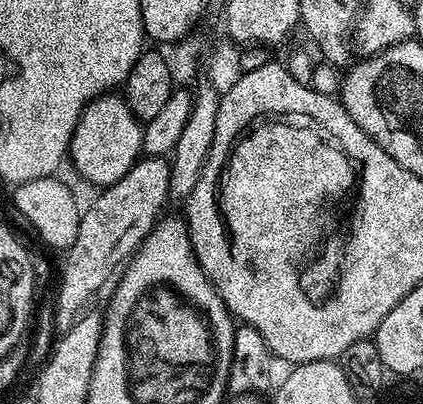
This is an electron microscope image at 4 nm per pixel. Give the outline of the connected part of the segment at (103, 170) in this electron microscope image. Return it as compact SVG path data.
M111 92L103 93L101 97L96 97L84 108L78 123L74 127L74 135L70 146L70 161L72 157L73 167L86 180L93 181L96 187L113 185L122 175L126 175L126 171L130 171L130 167L136 164L144 147L141 122L131 111L112 113L112 96Z

